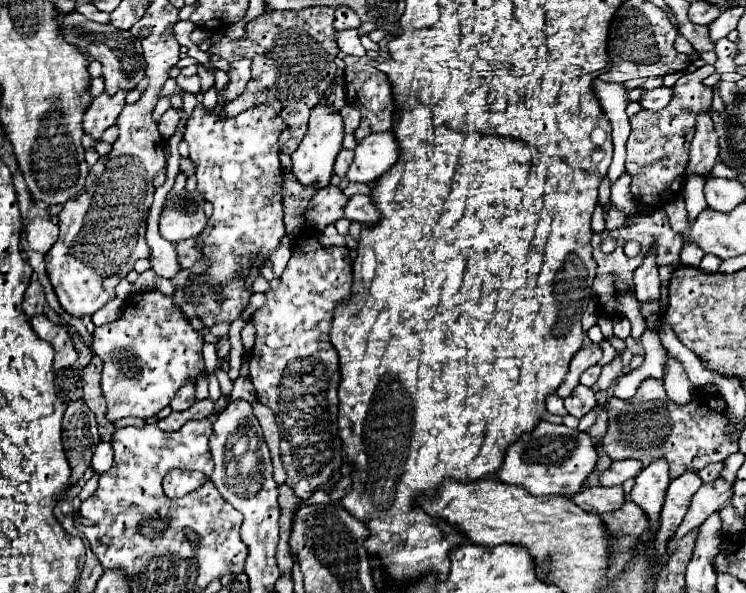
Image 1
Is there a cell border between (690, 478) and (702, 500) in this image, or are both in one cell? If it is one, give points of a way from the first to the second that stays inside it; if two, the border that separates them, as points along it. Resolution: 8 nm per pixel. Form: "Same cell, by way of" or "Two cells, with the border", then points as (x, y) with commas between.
Two cells, with the border (675, 538), (675, 531), (683, 522), (692, 496), (704, 484)

